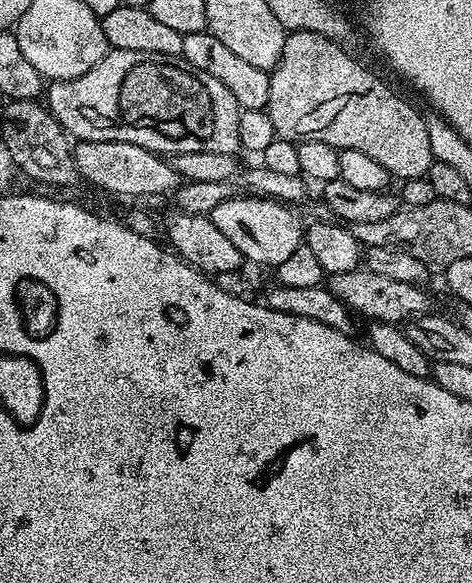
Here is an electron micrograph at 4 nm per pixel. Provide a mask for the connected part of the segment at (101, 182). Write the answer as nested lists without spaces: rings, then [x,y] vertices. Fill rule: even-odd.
[[[80,140],[73,145],[79,177],[114,196],[162,196],[179,187],[178,171],[165,155],[149,152],[128,142],[92,142]]]

